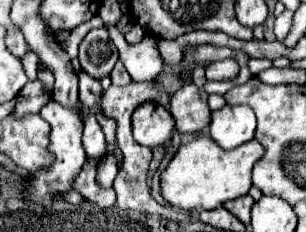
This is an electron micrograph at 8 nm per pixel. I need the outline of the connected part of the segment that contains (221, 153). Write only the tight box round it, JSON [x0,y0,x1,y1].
[161,134,263,210]

